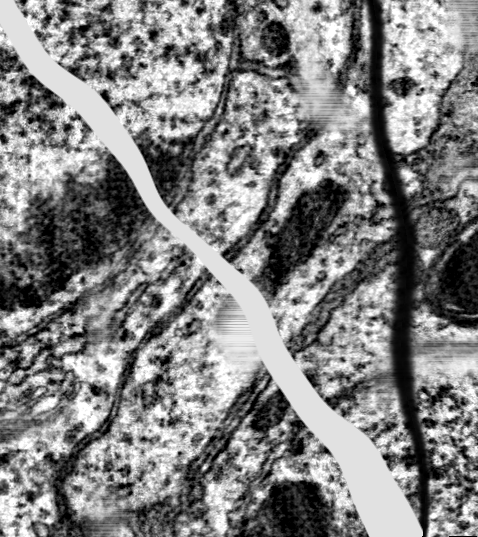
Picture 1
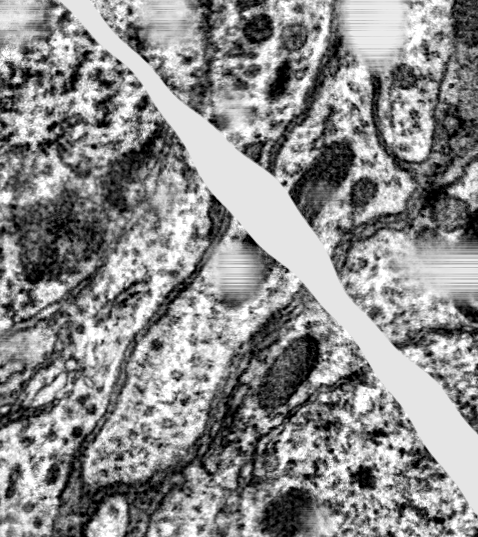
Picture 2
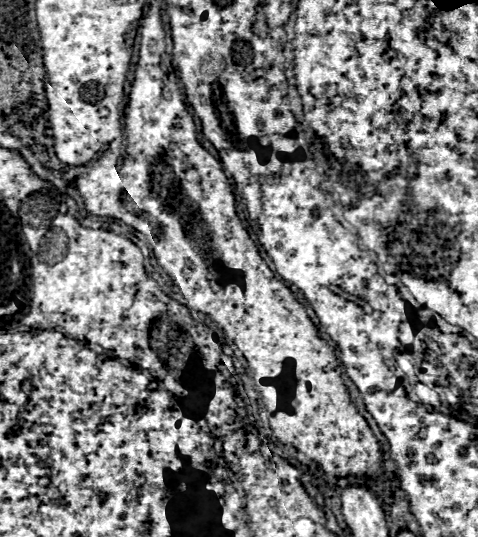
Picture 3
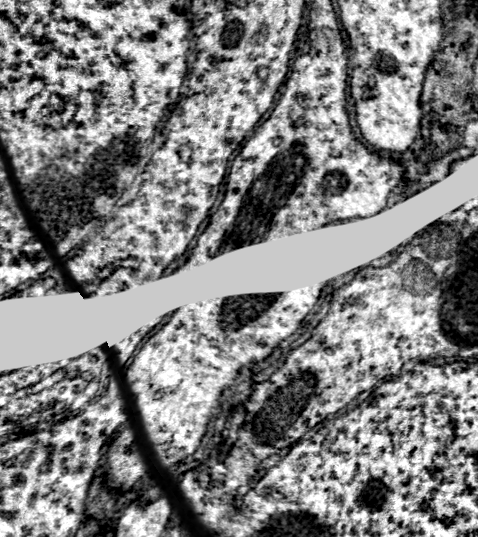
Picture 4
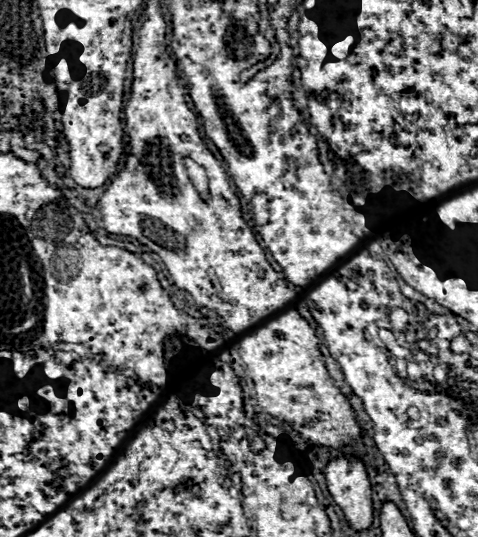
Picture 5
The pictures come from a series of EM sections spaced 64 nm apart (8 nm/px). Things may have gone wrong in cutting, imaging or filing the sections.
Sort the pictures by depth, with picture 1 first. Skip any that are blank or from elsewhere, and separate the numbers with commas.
1, 4, 2, 3, 5

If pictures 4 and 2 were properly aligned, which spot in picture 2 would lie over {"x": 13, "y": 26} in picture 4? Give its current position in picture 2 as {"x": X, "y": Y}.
{"x": 21, "y": 44}

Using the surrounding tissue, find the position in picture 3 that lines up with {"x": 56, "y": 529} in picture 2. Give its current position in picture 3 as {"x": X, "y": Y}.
{"x": 416, "y": 531}

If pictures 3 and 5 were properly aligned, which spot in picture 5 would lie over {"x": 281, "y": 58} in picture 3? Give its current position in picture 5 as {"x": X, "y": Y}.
{"x": 281, "y": 55}

